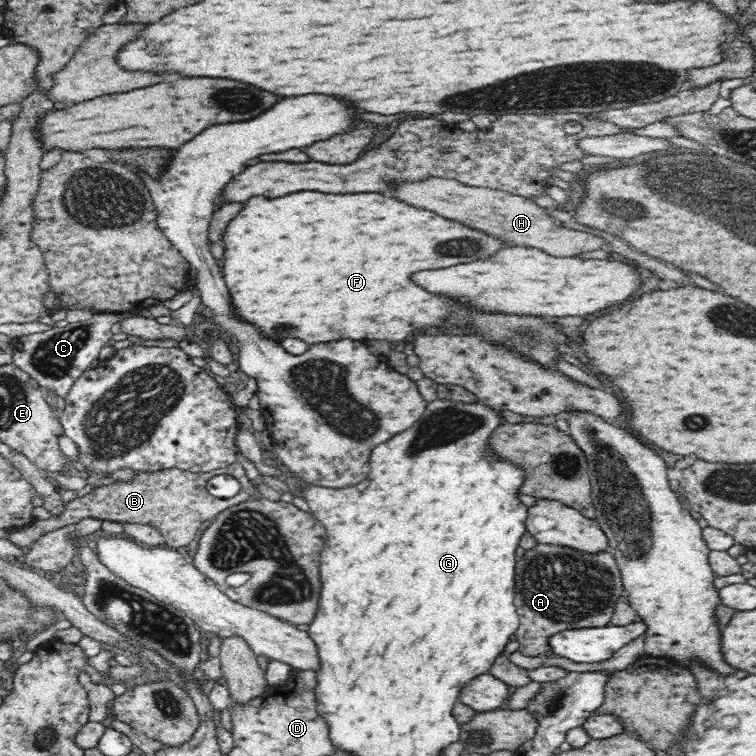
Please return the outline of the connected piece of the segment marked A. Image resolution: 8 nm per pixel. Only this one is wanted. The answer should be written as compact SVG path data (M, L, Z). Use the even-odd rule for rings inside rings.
M537 543L532 550L524 552L520 558L518 558L518 564L516 564L516 576L515 576L515 590L516 590L516 609L518 616L520 616L519 628L514 635L515 640L519 642L519 650L524 656L530 657L543 657L551 656L552 652L550 650L550 643L548 639L560 632L576 629L576 628L601 628L606 625L610 625L610 620L612 620L616 604L619 602L619 598L625 595L623 582L621 579L621 567L612 555L612 551L598 552L598 554L588 554L587 552L580 552L579 550L574 550L573 548L566 548L565 546L552 546L551 544L540 544Z

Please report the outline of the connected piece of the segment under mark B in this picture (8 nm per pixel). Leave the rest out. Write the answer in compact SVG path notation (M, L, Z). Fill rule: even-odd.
M236 461L227 467L220 468L218 472L188 472L178 468L169 468L156 472L134 471L134 476L128 481L117 481L100 487L95 487L90 493L82 497L76 497L65 505L64 512L60 516L49 519L36 519L32 525L12 530L9 540L20 549L38 540L41 534L62 527L76 524L84 518L99 518L101 521L119 523L148 524L160 531L164 537L164 545L167 548L179 550L189 544L191 539L198 534L204 522L212 521L220 512L257 498L258 494L252 480L244 473L242 465ZM216 474L230 474L234 476L241 487L239 492L231 499L221 499L212 496L206 489L206 482Z

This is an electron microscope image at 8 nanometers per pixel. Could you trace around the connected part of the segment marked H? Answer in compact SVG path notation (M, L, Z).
M428 178L420 184L398 184L392 190L392 196L416 208L428 208L444 218L488 233L502 240L505 248L523 246L538 248L552 256L574 257L603 248L605 244L604 239L596 235L561 225L561 222L556 221L544 211L544 207L536 205L532 199L493 188L468 188L468 185L464 186L456 180Z

